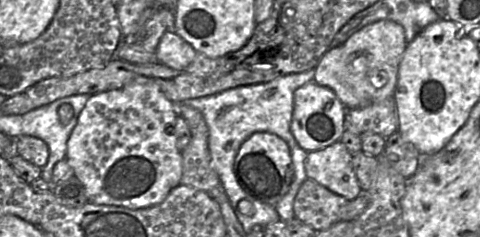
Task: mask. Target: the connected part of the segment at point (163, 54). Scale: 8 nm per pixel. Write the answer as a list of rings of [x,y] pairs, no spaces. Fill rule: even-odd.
[[[166,31],[157,46],[156,55],[160,63],[183,69],[195,58],[197,51],[174,31]]]

